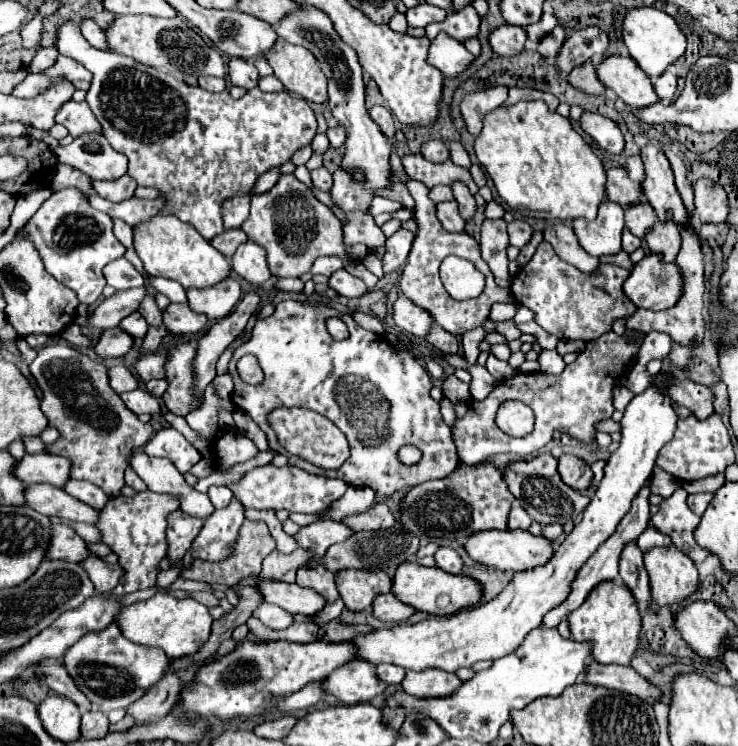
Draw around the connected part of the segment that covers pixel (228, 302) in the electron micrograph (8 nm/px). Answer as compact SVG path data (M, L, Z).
M226 278L216 288L188 290L188 304L194 312L208 316L210 320L226 318L242 298L242 288L236 278Z

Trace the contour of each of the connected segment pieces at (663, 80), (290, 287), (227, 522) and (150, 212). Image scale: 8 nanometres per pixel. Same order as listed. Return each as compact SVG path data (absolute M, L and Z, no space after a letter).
M666 70L660 78L656 78L654 90L656 90L658 98L660 98L664 104L672 102L674 92L676 92L676 74L674 74L672 70Z
M282 278L282 280L278 280L278 288L286 290L286 292L302 292L304 282L300 278Z
M232 498L232 502L226 508L216 510L210 518L206 518L206 522L202 526L202 532L196 536L194 546L190 548L192 556L200 558L200 560L212 560L212 562L224 560L230 554L230 548L236 544L238 528L244 522L244 510L246 510L244 504L238 504L238 498Z
M92 194L92 196L88 198L88 202L92 204L92 208L96 208L96 210L108 214L110 218L120 218L120 220L124 220L124 222L130 224L132 228L138 226L140 222L150 220L150 218L160 210L160 206L162 206L162 200L160 200L160 198L156 198L156 200L140 200L140 198L136 198L136 196L134 196L134 198L128 198L128 200L124 200L124 202L114 204L114 202L110 202L110 200L104 200L104 198L98 196L98 194Z

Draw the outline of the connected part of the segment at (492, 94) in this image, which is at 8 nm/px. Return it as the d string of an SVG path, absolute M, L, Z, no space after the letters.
M496 86L496 88L488 88L484 92L474 92L468 94L460 108L462 108L462 116L468 124L470 134L478 136L478 132L482 130L482 116L486 116L486 112L496 110L508 96L508 88L506 86Z

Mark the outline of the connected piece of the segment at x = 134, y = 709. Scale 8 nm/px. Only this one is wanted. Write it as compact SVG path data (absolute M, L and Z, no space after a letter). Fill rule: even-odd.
M168 672L154 688L150 688L146 692L146 696L142 696L142 700L134 702L128 708L128 714L138 722L156 722L164 716L168 716L174 708L174 702L178 698L180 690L180 680L176 678L176 674Z

